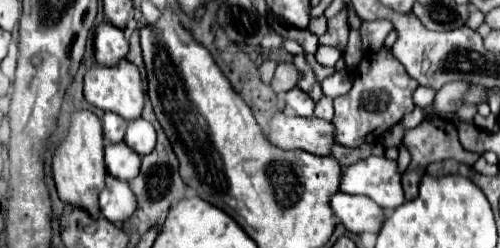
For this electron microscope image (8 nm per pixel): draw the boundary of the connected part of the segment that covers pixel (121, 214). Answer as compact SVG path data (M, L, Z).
M107 176L105 188L99 194L101 214L109 222L123 222L135 212L135 194L127 186L125 180Z

